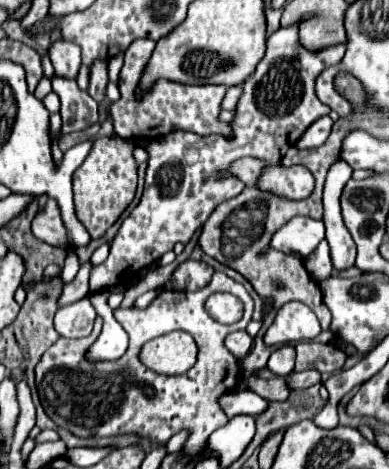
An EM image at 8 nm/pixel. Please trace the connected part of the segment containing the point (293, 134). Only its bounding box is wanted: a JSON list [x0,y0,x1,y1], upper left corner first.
[90,25,344,291]

